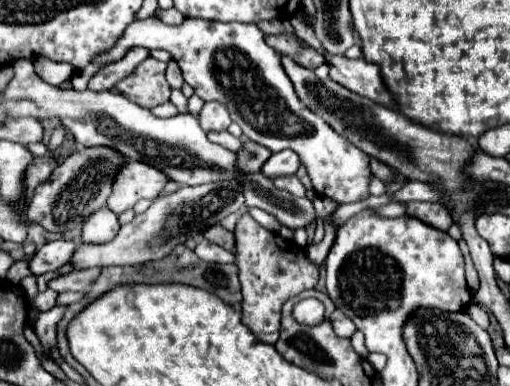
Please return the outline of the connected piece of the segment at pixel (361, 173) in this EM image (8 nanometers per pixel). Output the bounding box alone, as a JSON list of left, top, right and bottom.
[91,17,373,205]

